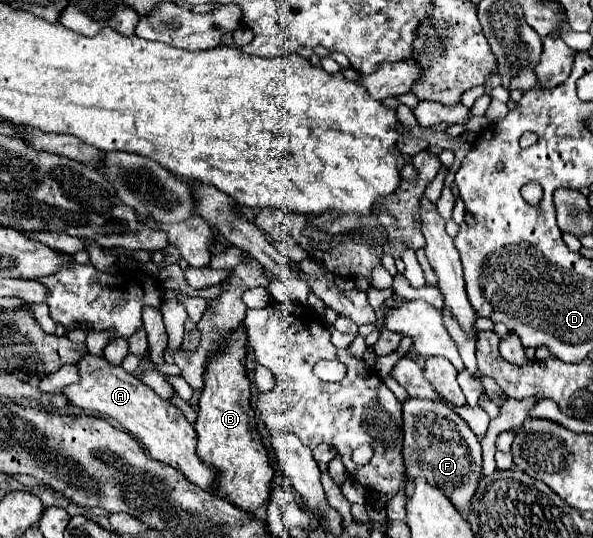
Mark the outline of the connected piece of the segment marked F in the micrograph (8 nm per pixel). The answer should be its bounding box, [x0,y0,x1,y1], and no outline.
[403,398,481,518]

